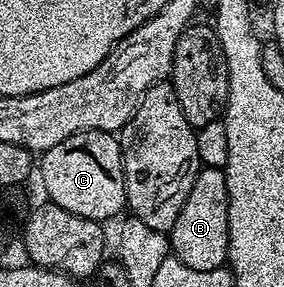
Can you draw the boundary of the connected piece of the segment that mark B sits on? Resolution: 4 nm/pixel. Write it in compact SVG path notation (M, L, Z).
M201 166L194 177L194 185L190 185L190 193L178 213L170 232L170 251L182 265L190 265L190 269L209 271L218 269L228 263L228 226L230 213L228 212L228 190L226 177L219 167Z

